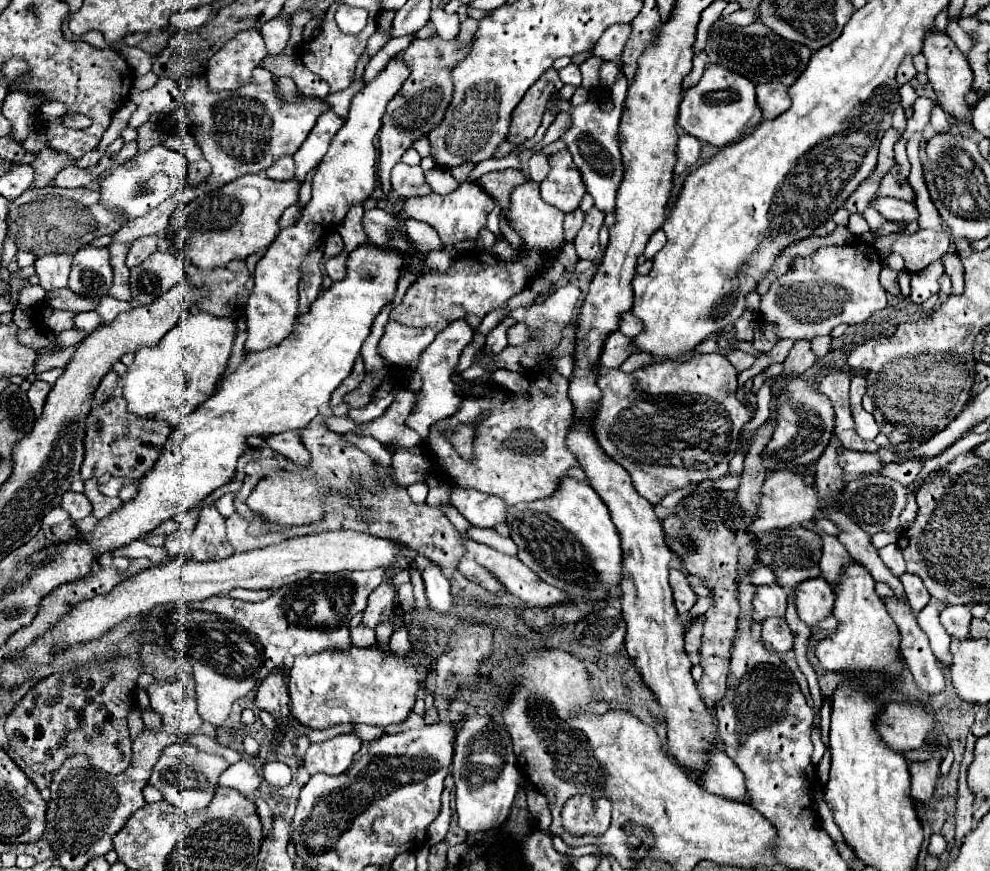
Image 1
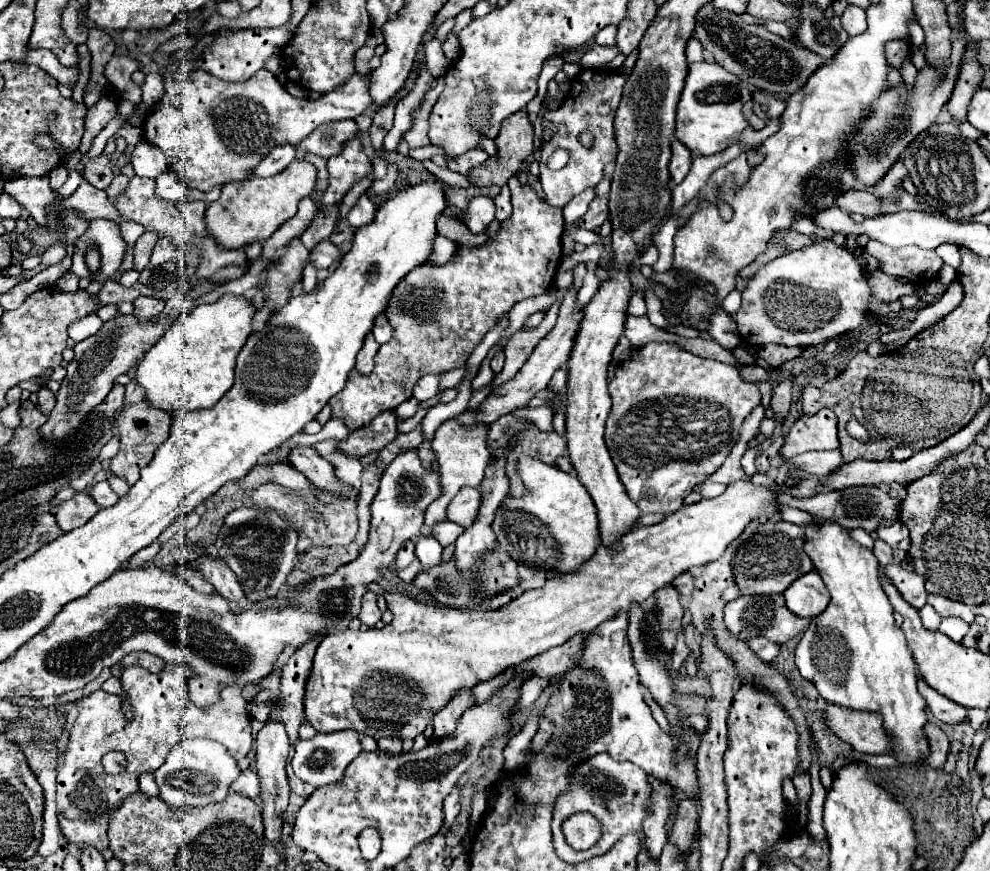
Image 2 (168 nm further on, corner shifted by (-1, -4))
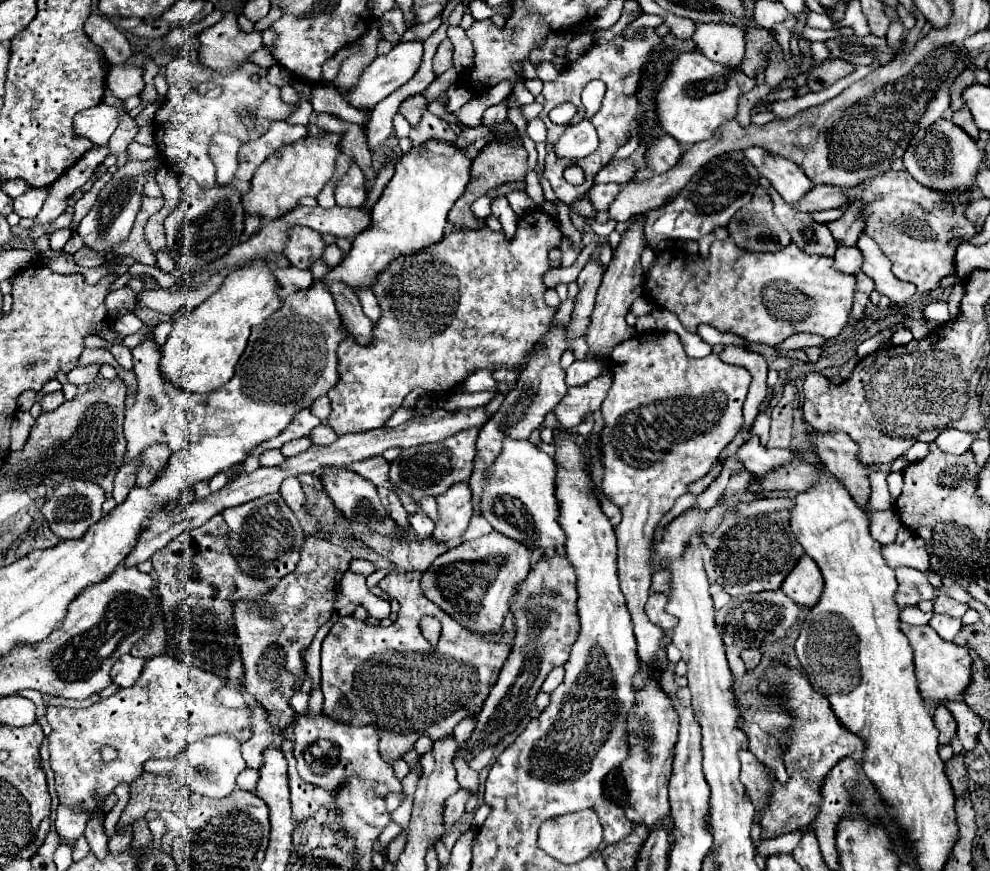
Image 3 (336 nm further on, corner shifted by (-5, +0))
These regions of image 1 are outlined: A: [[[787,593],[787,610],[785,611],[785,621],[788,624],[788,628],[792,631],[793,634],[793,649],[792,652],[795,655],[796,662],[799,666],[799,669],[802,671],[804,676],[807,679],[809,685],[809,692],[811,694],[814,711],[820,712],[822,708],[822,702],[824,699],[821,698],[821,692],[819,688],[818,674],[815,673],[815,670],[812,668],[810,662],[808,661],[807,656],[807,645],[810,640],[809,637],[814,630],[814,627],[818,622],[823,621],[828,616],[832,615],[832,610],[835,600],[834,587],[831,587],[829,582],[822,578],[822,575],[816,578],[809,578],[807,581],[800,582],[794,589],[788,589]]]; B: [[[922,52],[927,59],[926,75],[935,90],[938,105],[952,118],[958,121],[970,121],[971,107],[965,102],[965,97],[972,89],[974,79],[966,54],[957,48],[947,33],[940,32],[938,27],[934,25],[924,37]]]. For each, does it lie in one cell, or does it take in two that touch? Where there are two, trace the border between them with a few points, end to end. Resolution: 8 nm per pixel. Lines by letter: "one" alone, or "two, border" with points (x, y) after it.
A: two, border (796, 588), (793, 594), (796, 613), (812, 630)
B: one

